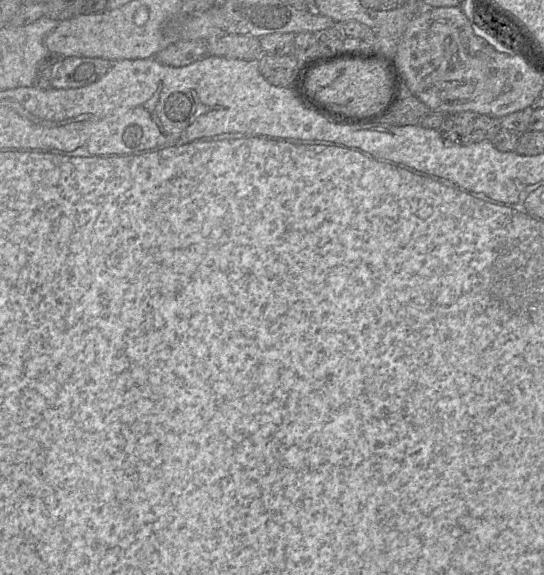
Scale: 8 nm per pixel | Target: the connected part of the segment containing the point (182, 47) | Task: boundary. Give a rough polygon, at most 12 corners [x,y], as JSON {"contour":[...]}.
{"contour":[[180,40],[155,58],[183,67],[207,55],[207,40]]}

